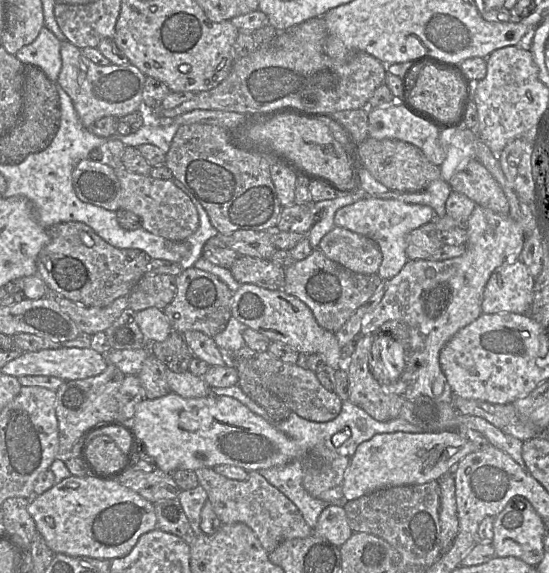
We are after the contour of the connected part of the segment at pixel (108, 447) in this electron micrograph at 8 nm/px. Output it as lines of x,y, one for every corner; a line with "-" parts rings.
106,435
93,436
85,447
85,455
95,471
108,475
123,463
124,452

